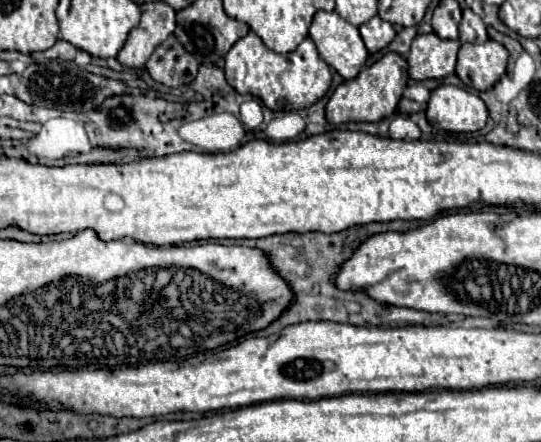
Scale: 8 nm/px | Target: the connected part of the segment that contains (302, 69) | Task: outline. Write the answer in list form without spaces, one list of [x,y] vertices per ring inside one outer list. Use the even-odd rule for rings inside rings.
[[[249,31],[225,55],[225,77],[237,93],[249,93],[253,97],[259,97],[271,111],[287,113],[309,107],[317,99],[321,99],[331,86],[332,72],[319,57],[315,43],[309,37],[295,51],[279,55],[267,49],[265,43],[253,31]]]

